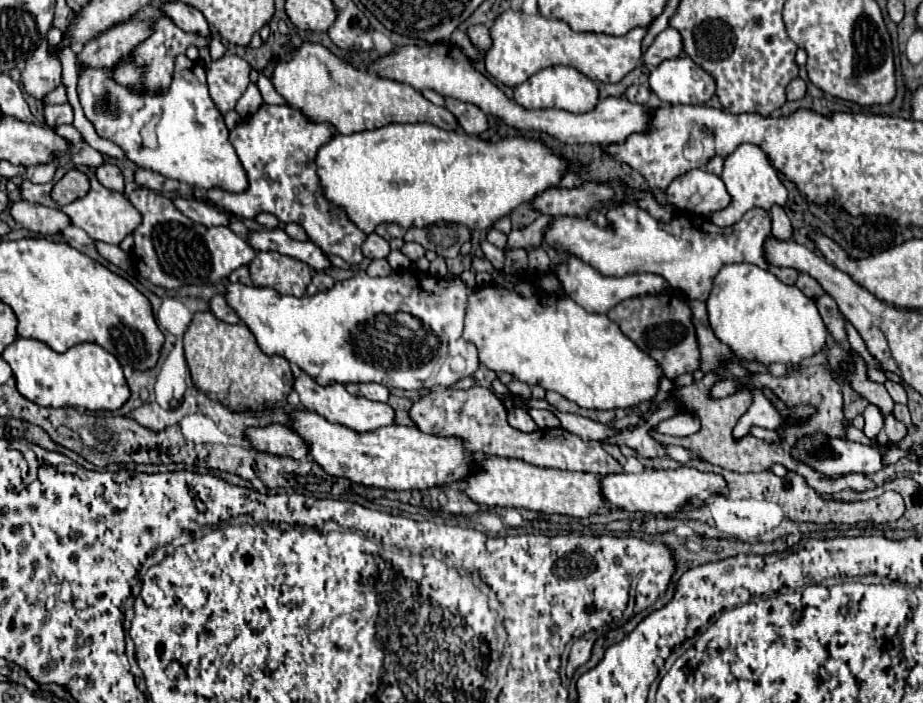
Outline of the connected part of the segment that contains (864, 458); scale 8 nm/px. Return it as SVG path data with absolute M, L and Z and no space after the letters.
M815 433L815 435L801 437L795 443L791 455L799 463L805 463L805 465L813 467L817 473L821 473L827 479L839 479L839 477L849 475L849 473L873 475L879 469L883 469L881 453L875 447L867 447L867 445L861 445L861 443L853 443L853 441L845 439L845 437L827 437L823 433Z

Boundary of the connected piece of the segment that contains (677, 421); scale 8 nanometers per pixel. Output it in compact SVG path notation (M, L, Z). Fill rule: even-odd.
M679 413L657 425L657 431L665 433L665 435L675 435L675 437L689 437L689 435L697 433L699 429L701 429L701 423L691 413Z

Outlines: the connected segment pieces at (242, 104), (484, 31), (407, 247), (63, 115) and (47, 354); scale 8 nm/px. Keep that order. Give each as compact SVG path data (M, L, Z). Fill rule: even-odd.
M251 83L251 85L248 85L247 89L245 89L245 93L241 95L241 99L237 101L235 111L245 120L248 119L249 115L255 115L261 105L263 105L261 93L259 93L257 85Z
M475 25L469 29L469 37L471 41L479 47L481 53L485 53L491 47L491 37L489 37L489 29L485 25Z
M405 243L405 245L401 247L401 253L407 255L411 261L415 261L415 259L419 259L419 257L425 255L425 249L423 249L419 243Z
M69 103L61 105L45 105L45 123L47 127L55 129L57 125L73 123L73 107Z
M17 337L1 357L11 365L17 391L43 407L83 407L87 411L115 411L131 397L119 361L97 343L79 343L67 353L53 351L37 339Z

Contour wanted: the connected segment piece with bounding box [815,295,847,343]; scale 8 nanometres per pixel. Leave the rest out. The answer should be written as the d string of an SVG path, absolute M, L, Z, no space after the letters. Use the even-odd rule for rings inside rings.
M823 295L823 297L815 299L815 303L817 303L819 315L821 315L821 319L823 319L829 335L831 335L835 341L845 343L845 341L847 341L847 337L845 337L845 327L843 327L843 321L845 321L845 319L843 319L841 311L837 309L837 303L833 301L833 297Z

